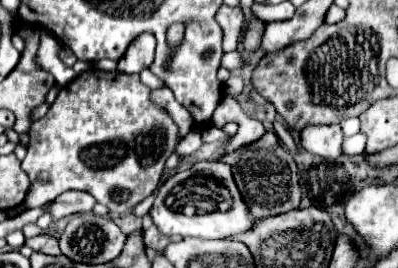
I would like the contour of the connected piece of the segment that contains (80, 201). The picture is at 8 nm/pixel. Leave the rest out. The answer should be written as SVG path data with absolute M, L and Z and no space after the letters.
M68 190L64 194L60 194L52 206L50 206L50 214L54 216L54 220L70 216L70 214L78 214L78 212L90 212L92 206L96 204L96 200L86 194L86 192L78 192L78 190Z

